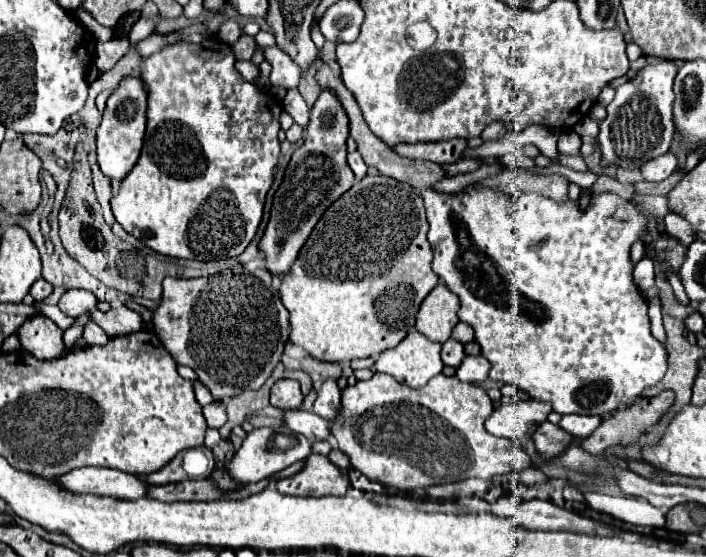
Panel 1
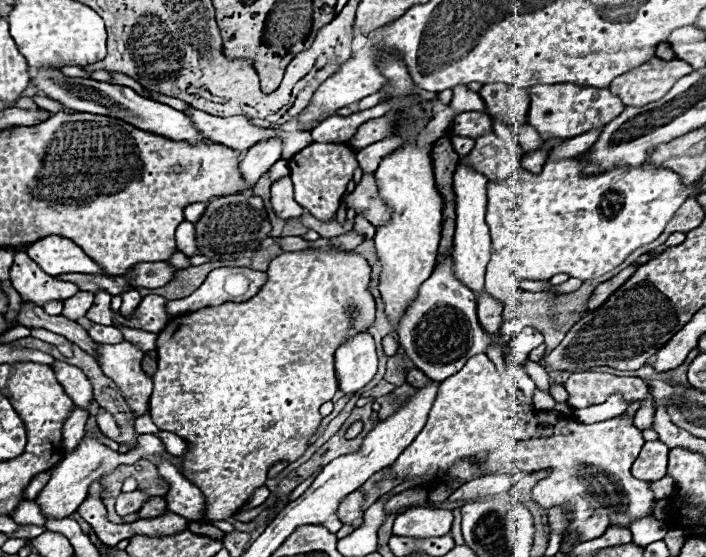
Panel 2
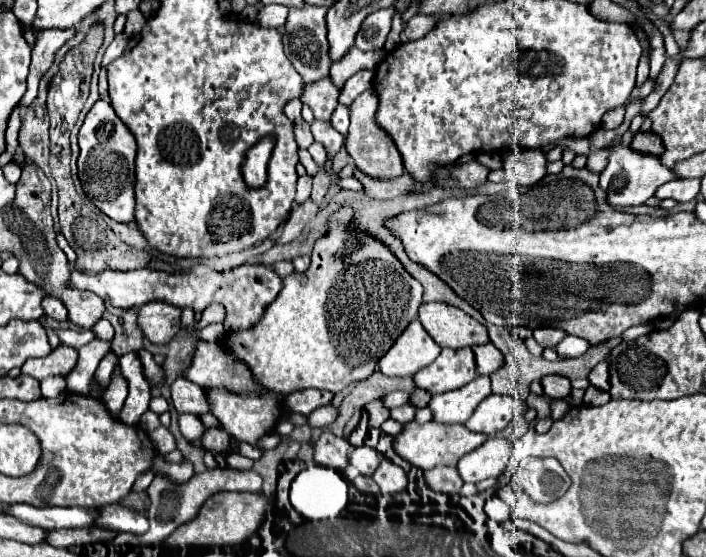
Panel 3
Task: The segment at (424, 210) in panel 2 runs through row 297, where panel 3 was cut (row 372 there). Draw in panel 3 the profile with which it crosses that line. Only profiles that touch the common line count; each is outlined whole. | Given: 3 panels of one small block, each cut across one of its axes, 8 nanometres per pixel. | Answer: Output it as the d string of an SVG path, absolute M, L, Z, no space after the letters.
M420 320L410 322L410 326L398 336L398 342L388 350L380 362L380 370L386 376L412 376L426 364L430 364L438 354L440 346L428 336Z

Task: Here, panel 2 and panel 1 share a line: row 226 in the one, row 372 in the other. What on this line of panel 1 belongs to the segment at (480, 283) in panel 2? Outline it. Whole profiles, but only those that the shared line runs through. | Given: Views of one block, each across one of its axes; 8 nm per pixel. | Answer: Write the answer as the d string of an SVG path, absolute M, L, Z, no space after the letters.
M466 356L462 364L456 368L456 376L462 382L480 384L488 378L488 370L490 370L490 362L484 356Z

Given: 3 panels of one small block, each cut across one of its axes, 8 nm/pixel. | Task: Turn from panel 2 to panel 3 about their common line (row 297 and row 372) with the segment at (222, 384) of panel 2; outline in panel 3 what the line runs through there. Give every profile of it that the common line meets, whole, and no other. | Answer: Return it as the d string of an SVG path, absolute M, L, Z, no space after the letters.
M338 208L328 218L326 232L316 240L312 250L312 262L306 272L292 272L282 280L282 290L258 326L246 332L226 334L222 344L228 346L240 360L244 360L254 376L268 390L266 396L238 396L224 390L208 390L208 402L212 414L222 422L224 430L238 442L256 444L260 436L270 432L282 416L278 398L302 390L302 388L334 388L334 392L346 388L352 382L366 380L378 360L392 348L396 338L418 316L422 302L422 284L408 274L394 252L372 234L352 228L356 212L352 208Z

